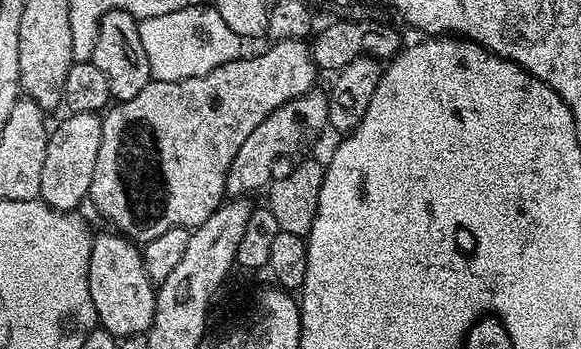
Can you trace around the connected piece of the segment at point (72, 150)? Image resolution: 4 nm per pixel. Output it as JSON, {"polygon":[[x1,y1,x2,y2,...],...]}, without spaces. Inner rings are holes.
{"polygon":[[77,111,66,116,47,137,47,148,41,164,38,198,54,211,74,212,79,202,91,193,93,165,101,147,102,118,94,111]]}

